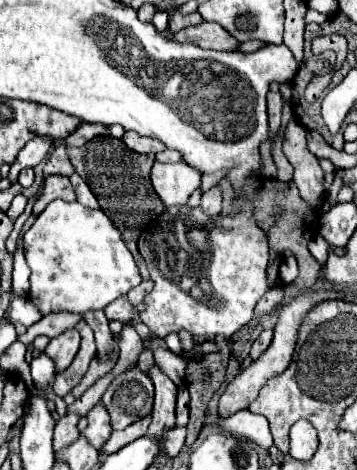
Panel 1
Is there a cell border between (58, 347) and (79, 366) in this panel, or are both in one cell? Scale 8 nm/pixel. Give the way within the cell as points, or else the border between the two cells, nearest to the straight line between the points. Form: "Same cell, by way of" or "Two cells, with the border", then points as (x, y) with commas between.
Two cells, with the border (57, 372), (66, 370), (68, 367), (70, 367), (72, 361), (74, 361), (76, 355), (78, 354), (81, 343), (81, 335), (80, 332), (75, 328)

